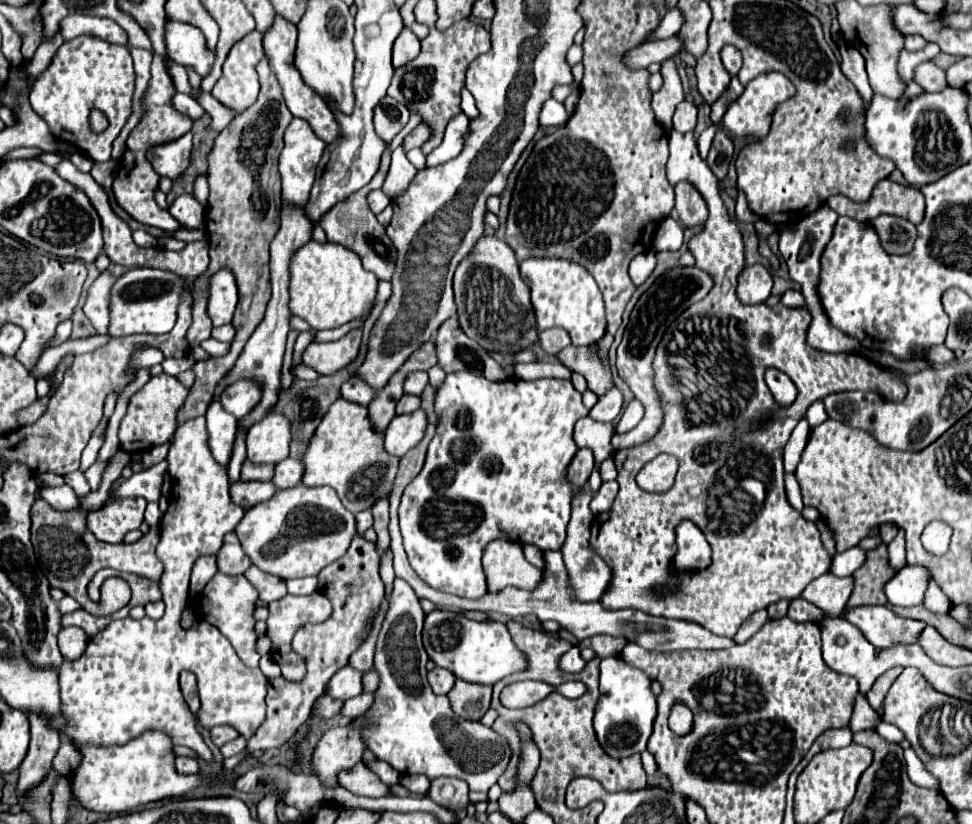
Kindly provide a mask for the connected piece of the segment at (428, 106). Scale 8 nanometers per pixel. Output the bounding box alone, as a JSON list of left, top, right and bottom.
[387,20,491,154]

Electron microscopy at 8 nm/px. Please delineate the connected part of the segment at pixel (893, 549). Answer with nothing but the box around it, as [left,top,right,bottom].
[887,529,906,570]

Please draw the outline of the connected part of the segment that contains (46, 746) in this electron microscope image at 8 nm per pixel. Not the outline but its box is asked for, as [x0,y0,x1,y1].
[19,716,59,792]

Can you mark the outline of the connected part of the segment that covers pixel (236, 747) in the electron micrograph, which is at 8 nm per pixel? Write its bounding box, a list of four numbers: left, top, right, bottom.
[221,736,247,758]

